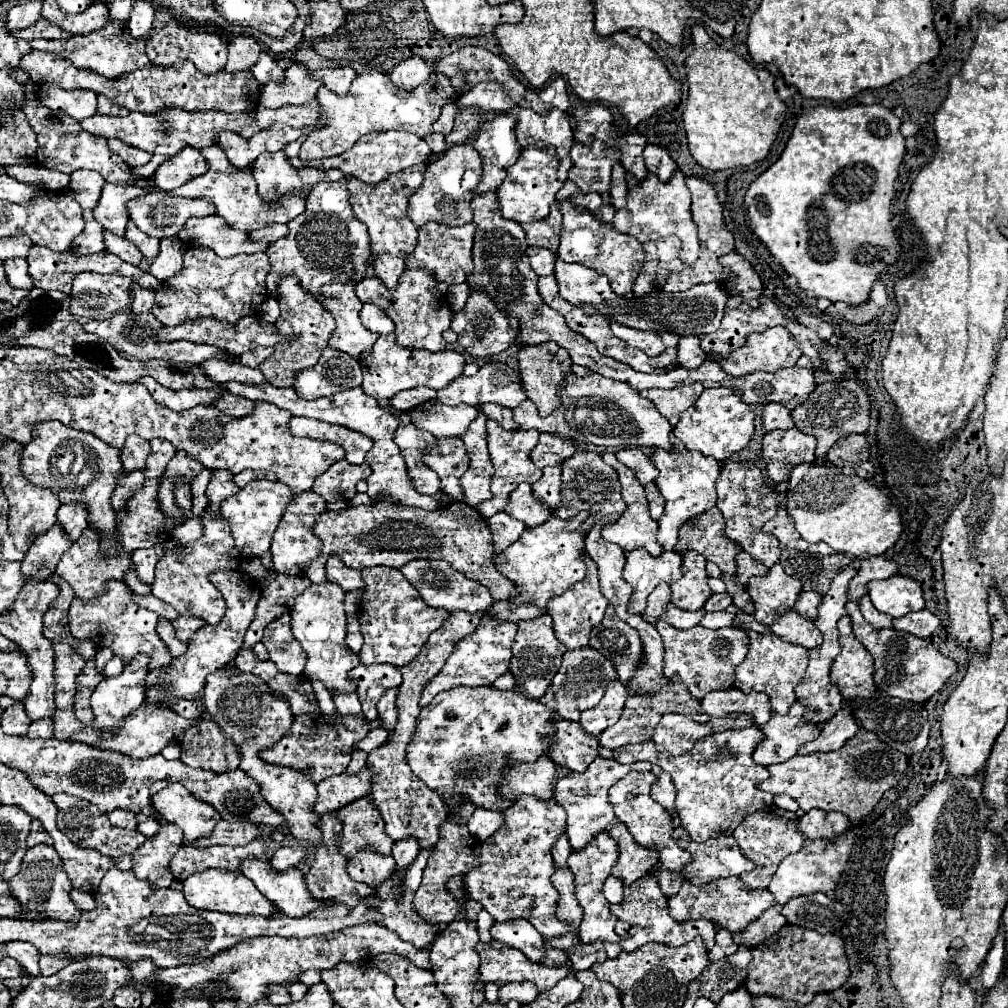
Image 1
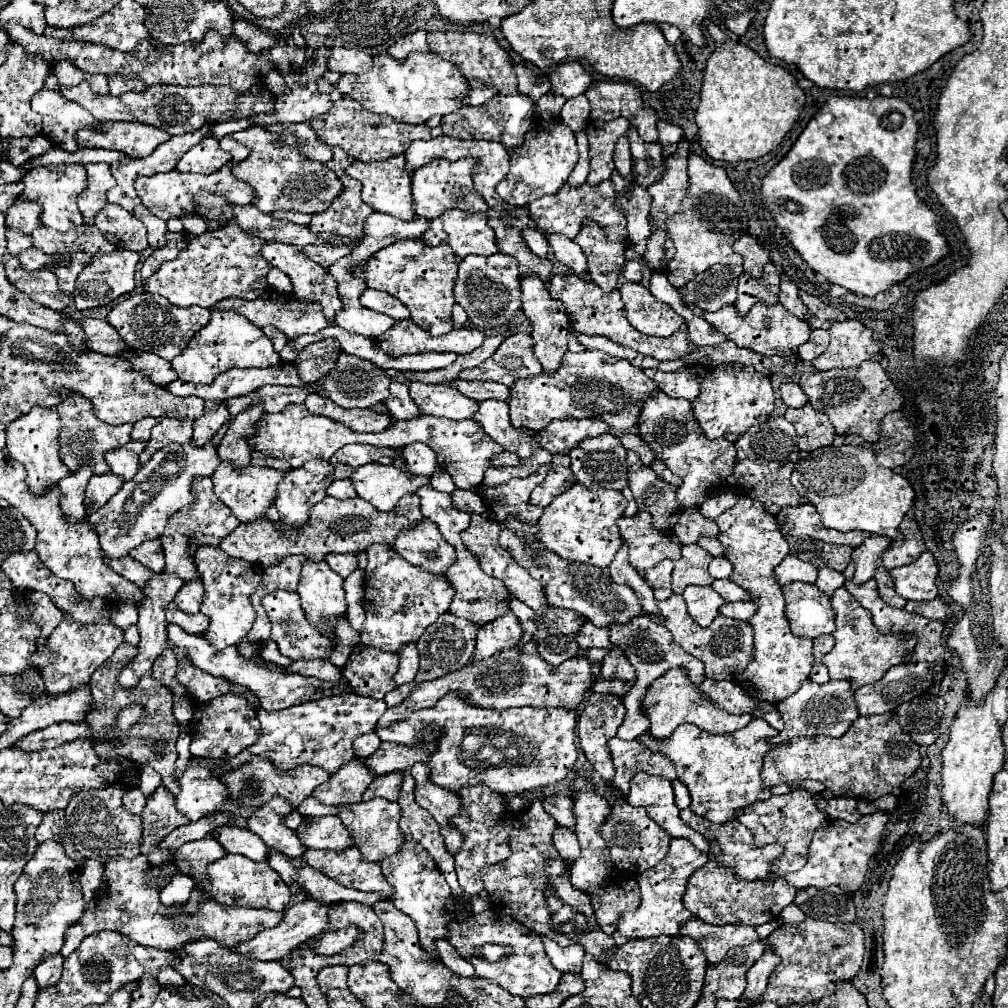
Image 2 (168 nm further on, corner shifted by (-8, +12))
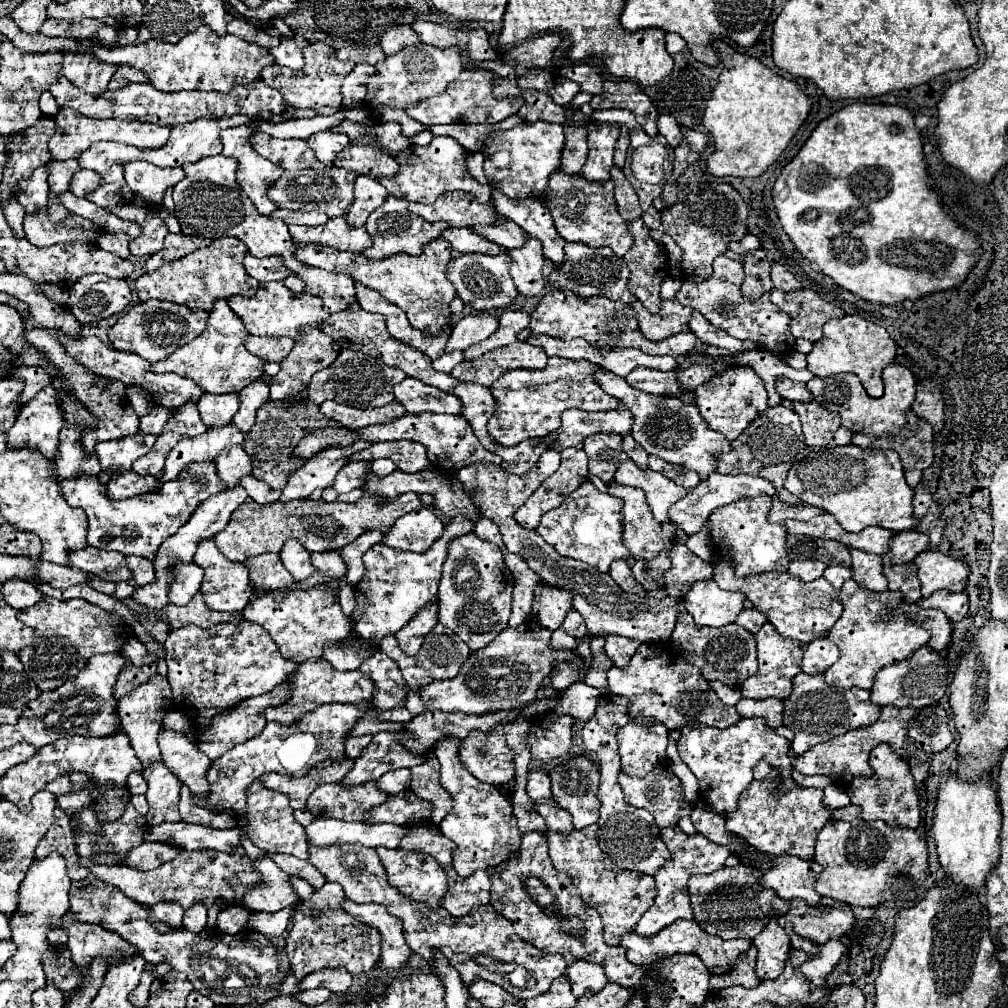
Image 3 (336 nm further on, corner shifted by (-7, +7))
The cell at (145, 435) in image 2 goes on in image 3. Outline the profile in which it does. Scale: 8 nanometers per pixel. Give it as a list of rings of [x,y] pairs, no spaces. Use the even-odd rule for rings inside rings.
[[[155,405],[149,415],[141,417],[141,427],[139,427],[139,429],[141,429],[143,433],[155,433],[155,435],[159,435],[161,429],[163,429],[163,425],[165,425],[165,421],[167,421],[169,417],[171,417],[171,409]]]

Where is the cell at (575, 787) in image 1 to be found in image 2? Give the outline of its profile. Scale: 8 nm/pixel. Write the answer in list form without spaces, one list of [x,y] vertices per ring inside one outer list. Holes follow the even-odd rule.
[[[612,738],[608,742],[608,748],[610,748],[610,754],[612,754],[614,768],[616,768],[608,790],[616,792],[622,798],[628,794],[628,782],[640,770],[652,772],[654,776],[664,776],[664,778],[676,780],[674,764],[666,756],[650,752],[638,740],[624,742],[620,738]]]

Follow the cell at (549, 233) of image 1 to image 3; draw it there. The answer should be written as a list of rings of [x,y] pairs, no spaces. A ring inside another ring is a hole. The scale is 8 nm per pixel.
[[[555,171],[549,175],[549,187],[545,195],[541,195],[541,201],[545,207],[549,207],[557,233],[565,241],[579,241],[589,247],[607,245],[619,257],[623,257],[633,243],[633,237],[627,231],[627,223],[623,223],[623,217],[619,215],[613,199],[613,181],[593,183],[583,175],[565,175],[563,171]]]

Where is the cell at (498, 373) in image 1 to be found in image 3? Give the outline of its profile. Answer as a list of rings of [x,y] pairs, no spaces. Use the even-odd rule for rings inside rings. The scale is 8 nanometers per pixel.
[[[515,341],[505,347],[497,347],[473,361],[459,363],[451,375],[459,381],[473,381],[489,387],[509,369],[543,369],[547,365],[547,355],[541,347],[531,343]]]

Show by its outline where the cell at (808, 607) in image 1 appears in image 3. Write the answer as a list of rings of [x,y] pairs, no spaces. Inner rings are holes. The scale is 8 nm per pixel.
[[[829,565],[829,567],[825,569],[823,577],[825,577],[829,583],[833,583],[835,589],[839,589],[839,587],[841,587],[847,579],[851,579],[853,575],[851,575],[851,569],[849,569],[849,567],[843,567],[843,565]]]

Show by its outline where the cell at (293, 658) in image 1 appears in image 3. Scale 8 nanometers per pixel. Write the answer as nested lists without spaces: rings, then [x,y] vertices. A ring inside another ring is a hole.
[[[325,585],[311,587],[307,591],[303,591],[303,589],[291,591],[291,593],[287,593],[287,597],[281,603],[273,601],[271,595],[263,595],[259,599],[255,599],[253,603],[249,603],[249,607],[245,607],[243,615],[247,621],[265,627],[267,633],[271,635],[271,639],[275,641],[281,657],[291,659],[295,663],[319,659],[323,655],[323,649],[329,643],[337,643],[353,631],[351,619],[341,611],[339,597],[335,597],[335,593],[329,591],[329,587],[325,587]]]

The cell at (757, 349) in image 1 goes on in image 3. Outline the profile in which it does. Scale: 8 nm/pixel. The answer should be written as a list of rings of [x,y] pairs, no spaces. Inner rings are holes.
[[[721,255],[713,261],[713,275],[701,283],[693,283],[693,281],[681,281],[679,291],[675,293],[675,299],[683,305],[689,305],[693,309],[697,309],[699,313],[703,313],[703,317],[707,321],[711,321],[715,327],[729,331],[729,335],[737,337],[737,339],[749,339],[749,341],[757,341],[763,347],[767,347],[771,353],[789,353],[795,345],[795,337],[789,331],[789,315],[785,315],[783,311],[779,311],[777,305],[771,303],[771,295],[765,293],[761,295],[761,299],[745,299],[741,295],[741,273],[743,267],[741,263]]]

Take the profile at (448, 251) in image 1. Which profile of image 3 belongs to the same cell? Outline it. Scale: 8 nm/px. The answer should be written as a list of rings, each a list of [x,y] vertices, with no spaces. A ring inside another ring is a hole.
[[[447,229],[443,231],[441,239],[447,239],[453,245],[453,249],[461,255],[465,253],[489,253],[489,255],[507,253],[505,247],[487,241],[485,237],[473,233],[471,229]]]

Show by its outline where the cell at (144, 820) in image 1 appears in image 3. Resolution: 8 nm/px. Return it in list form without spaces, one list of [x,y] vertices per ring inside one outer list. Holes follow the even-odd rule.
[[[159,673],[155,677],[151,677],[147,683],[137,685],[129,695],[119,699],[119,717],[123,723],[123,731],[129,735],[131,745],[137,753],[137,757],[141,759],[143,767],[147,767],[149,763],[161,761],[161,753],[159,753],[159,745],[157,745],[157,733],[163,725],[163,715],[171,709],[173,705],[173,695],[171,695],[171,687],[169,681],[165,677],[161,677]]]

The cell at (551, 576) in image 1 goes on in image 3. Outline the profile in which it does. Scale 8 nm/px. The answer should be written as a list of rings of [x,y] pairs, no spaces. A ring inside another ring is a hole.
[[[589,479],[581,483],[577,491],[573,491],[565,503],[543,515],[537,533],[559,553],[565,557],[573,557],[579,561],[597,567],[597,571],[607,573],[611,561],[629,559],[629,549],[623,545],[623,513],[621,499],[601,493]]]

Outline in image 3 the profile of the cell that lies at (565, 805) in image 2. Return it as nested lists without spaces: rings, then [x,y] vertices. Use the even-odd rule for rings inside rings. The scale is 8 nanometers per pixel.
[[[533,769],[527,773],[527,795],[533,801],[543,801],[543,799],[551,799],[551,779],[545,771],[541,769]]]

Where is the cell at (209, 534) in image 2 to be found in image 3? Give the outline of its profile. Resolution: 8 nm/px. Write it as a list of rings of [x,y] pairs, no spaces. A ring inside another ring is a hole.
[[[53,461],[49,471],[53,471],[53,477],[57,479],[57,483],[61,483],[61,493],[65,501],[71,507],[81,507],[85,511],[89,523],[87,533],[89,545],[107,551],[119,551],[123,555],[141,555],[151,561],[157,555],[161,543],[171,535],[175,535],[177,529],[189,521],[193,511],[207,497],[225,489],[221,487],[221,479],[217,479],[215,463],[189,463],[189,467],[181,471],[181,475],[177,475],[175,481],[165,481],[157,493],[147,493],[123,501],[109,499],[105,495],[105,487],[91,475],[81,473],[75,475],[73,479],[61,479],[57,475],[57,467]]]

